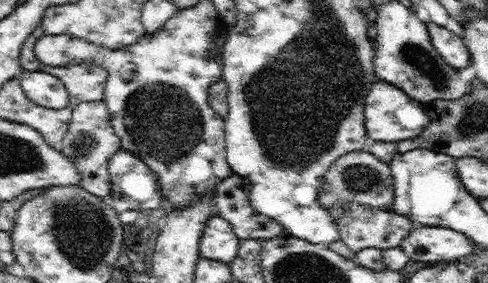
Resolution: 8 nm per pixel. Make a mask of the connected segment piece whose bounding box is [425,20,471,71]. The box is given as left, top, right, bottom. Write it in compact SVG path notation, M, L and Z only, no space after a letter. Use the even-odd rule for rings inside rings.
M428 20L425 23L431 43L446 64L449 64L456 71L471 66L470 51L468 51L466 44L464 44L462 37L455 35L444 26L438 26L432 20Z

